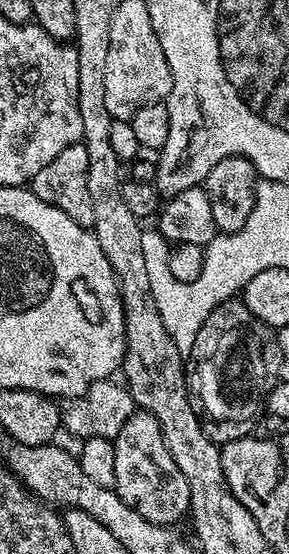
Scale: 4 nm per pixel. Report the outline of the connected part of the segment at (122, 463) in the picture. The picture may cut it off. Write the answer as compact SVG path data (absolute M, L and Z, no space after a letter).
M137 409L130 420L122 426L122 432L112 439L114 444L114 489L117 496L142 520L150 520L150 524L158 524L169 528L175 527L175 522L180 522L189 517L190 514L190 484L186 484L186 476L182 476L182 468L174 464L174 456L170 456L170 448L166 448L166 440L162 436L162 428L158 420L154 420L152 414Z

